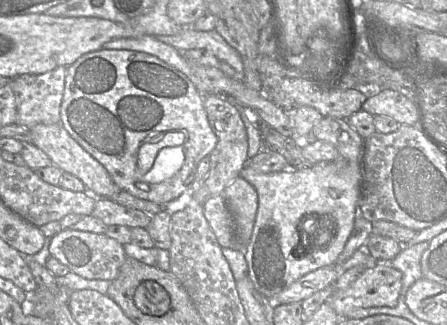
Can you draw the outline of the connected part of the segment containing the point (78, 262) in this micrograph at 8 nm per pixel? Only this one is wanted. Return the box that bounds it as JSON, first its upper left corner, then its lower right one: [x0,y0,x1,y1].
[49,229,127,280]

